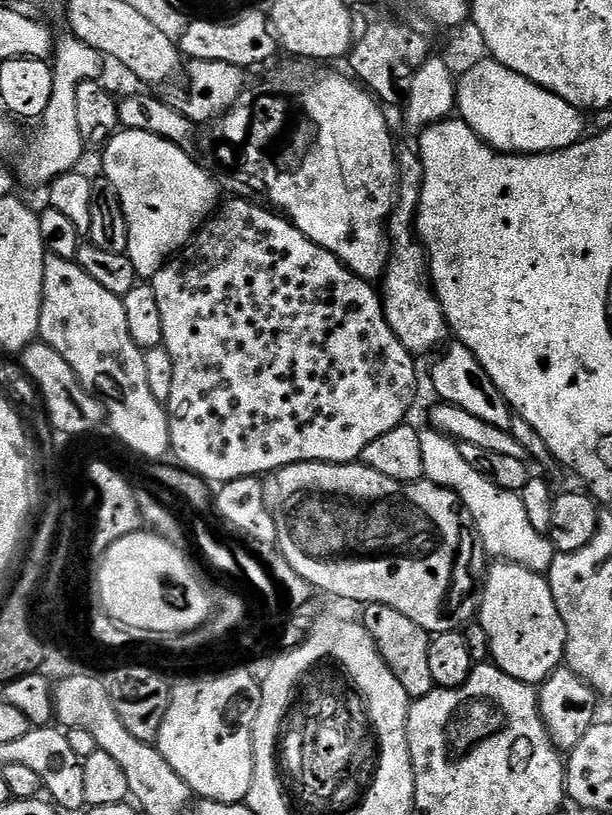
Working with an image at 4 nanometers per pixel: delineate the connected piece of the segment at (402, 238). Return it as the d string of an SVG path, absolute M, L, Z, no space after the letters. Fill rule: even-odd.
M415 183L407 184L399 189L398 203L387 229L390 251L387 253L386 267L382 273L382 305L386 322L390 330L394 330L398 342L402 342L402 346L406 346L406 350L411 352L413 357L421 358L420 356L426 355L427 352L435 353L449 339L450 333L442 306L436 301L436 293L432 291L424 245L414 235L418 188Z

